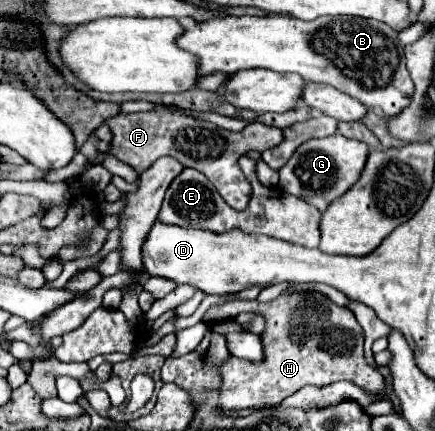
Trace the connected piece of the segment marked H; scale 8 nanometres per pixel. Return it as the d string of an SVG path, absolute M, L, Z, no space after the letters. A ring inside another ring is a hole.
M308 290L284 292L276 300L266 304L258 300L230 300L224 304L210 306L204 314L204 322L216 324L226 318L236 318L242 312L256 312L266 320L266 328L260 334L264 358L260 362L250 362L244 358L230 356L230 360L220 366L222 386L218 408L242 410L252 408L256 404L278 406L284 398L292 396L306 384L328 386L340 380L354 382L370 394L378 394L384 390L382 374L368 362L364 362L364 338L360 324L348 308L336 306L328 296ZM300 328L316 328L316 332L310 336L302 336Z

